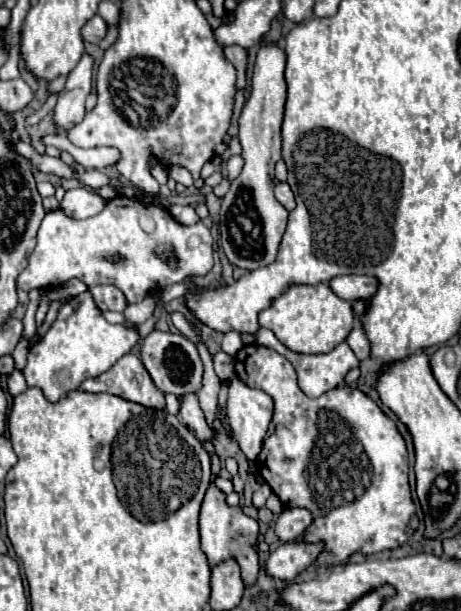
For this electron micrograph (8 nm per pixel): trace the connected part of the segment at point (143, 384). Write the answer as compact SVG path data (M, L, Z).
M132 353L118 359L118 363L100 377L86 379L82 383L82 391L110 393L150 409L166 409L164 393L156 389L152 377L146 373L146 367Z

